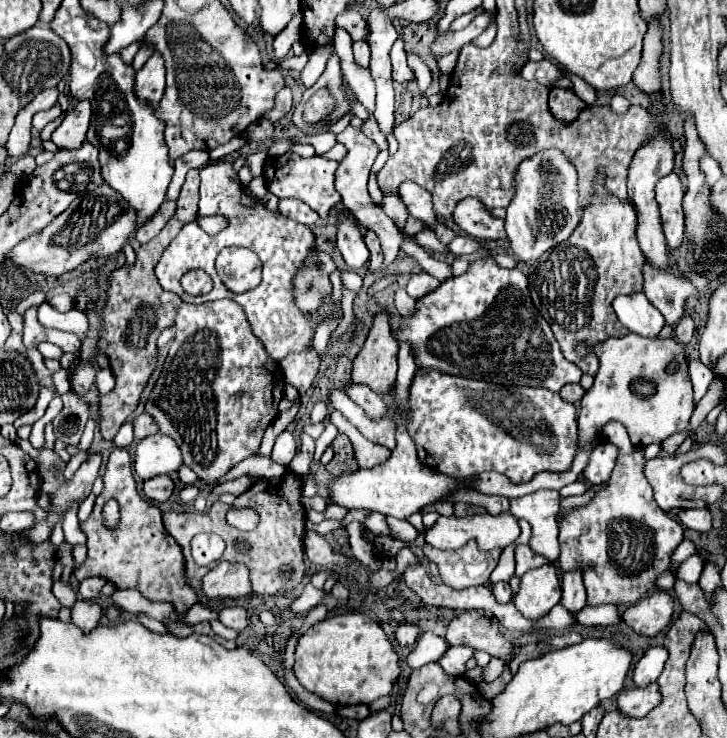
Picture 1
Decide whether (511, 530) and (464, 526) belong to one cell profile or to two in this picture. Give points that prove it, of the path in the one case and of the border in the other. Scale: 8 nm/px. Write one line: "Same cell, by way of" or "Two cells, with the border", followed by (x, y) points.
Same cell, by way of (487, 523)

